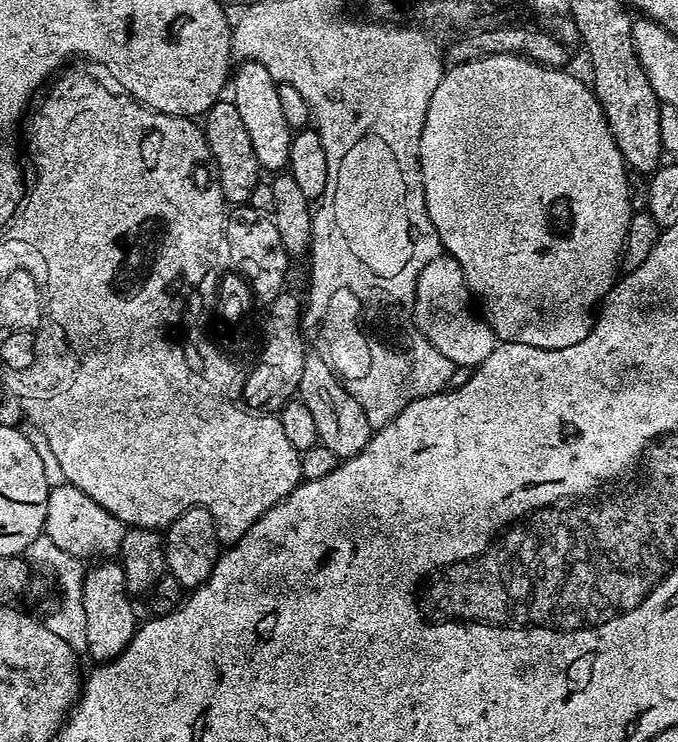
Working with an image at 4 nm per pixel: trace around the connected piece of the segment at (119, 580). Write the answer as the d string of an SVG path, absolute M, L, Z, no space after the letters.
M96 562L87 569L82 586L82 605L86 612L86 652L88 656L93 656L93 661L113 660L122 654L122 650L126 650L130 638L134 638L138 619L131 599L133 597L124 581L124 567L119 562Z

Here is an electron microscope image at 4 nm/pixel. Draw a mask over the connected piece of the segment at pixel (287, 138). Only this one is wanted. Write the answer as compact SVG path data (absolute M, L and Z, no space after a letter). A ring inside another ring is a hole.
M258 61L245 63L240 67L244 68L237 67L230 80L230 92L233 92L231 95L238 106L238 114L242 114L246 134L250 134L250 143L254 145L254 154L258 158L261 169L265 173L279 173L288 167L294 135L294 128L288 125L288 112L284 109L284 100L280 97L281 85L270 76L266 66L262 66Z

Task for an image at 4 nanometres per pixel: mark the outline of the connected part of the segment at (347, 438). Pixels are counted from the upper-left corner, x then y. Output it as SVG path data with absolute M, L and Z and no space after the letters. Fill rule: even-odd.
M309 351L305 355L298 399L310 409L314 426L318 426L320 443L326 446L326 450L334 450L340 460L349 460L368 445L374 429L366 418L366 410L362 410L362 406L344 388L327 359L316 352Z

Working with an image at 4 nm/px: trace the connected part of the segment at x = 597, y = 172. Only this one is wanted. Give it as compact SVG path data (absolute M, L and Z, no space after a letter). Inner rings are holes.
M510 53L478 58L477 61L449 67L442 82L438 82L438 90L434 90L426 110L426 122L420 139L420 173L426 194L426 210L430 214L430 222L434 222L441 249L453 256L458 266L462 266L468 290L478 301L484 321L491 326L500 342L539 348L565 348L574 346L574 342L582 342L582 338L590 334L598 305L617 279L616 267L619 269L622 264L626 230L634 211L632 200L628 197L629 173L610 134L610 126L595 92L585 81L583 84L568 72L564 68L547 68L524 56Z

